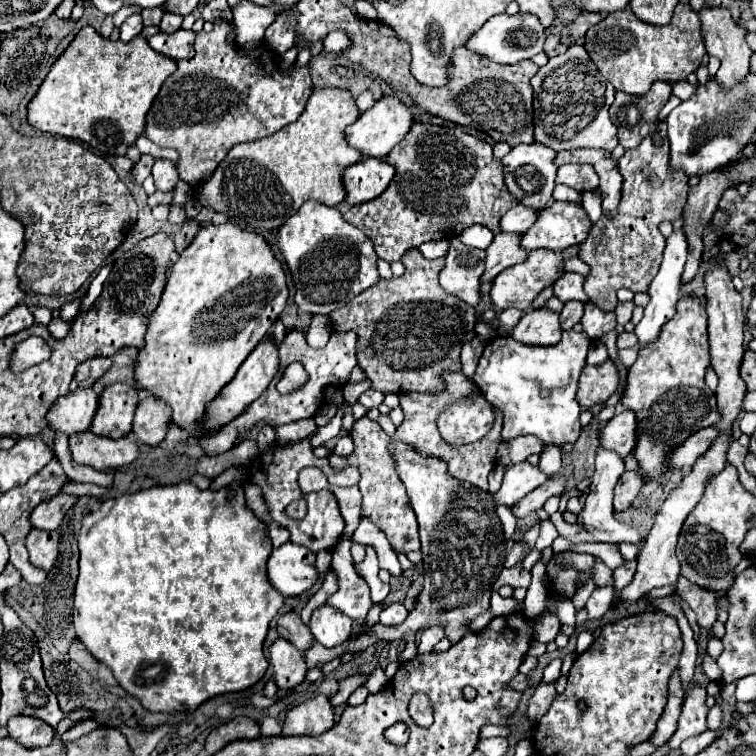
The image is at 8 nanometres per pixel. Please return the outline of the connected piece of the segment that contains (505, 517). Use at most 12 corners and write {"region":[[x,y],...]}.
{"region":[[497,505],[497,517],[503,525],[505,541],[513,537],[517,519],[511,509]]}

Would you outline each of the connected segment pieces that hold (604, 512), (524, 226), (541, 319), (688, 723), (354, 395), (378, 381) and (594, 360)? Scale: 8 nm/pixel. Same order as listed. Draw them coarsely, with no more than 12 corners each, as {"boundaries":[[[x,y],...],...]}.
{"boundaries":[[[597,451],[593,483],[577,523],[551,515],[571,543],[639,543],[641,535],[613,517],[613,487],[623,459]],[[515,205],[501,221],[505,233],[525,233],[537,215]],[[527,311],[511,337],[525,345],[559,343],[559,315]],[[705,689],[689,691],[669,749],[707,731]],[[371,381],[347,383],[342,388],[344,400],[354,404],[367,391]],[[403,255],[329,315],[355,331],[381,393],[441,393],[475,307],[441,289],[443,259]],[[593,341],[587,365],[599,365],[607,359],[607,347]]]}

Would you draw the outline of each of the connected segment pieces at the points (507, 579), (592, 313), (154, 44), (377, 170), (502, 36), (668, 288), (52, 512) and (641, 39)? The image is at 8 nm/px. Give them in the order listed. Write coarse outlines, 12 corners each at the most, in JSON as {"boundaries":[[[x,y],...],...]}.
{"boundaries":[[[521,563],[501,572],[495,587],[528,588],[531,574]],[[585,303],[581,325],[587,337],[613,331],[615,313]],[[193,31],[157,33],[151,49],[173,61],[193,57]],[[361,159],[343,171],[351,207],[381,195],[393,179],[385,159]],[[535,15],[491,17],[465,49],[499,65],[541,53]],[[683,231],[667,239],[649,303],[635,327],[653,343],[675,315],[687,255]],[[55,495],[31,513],[31,527],[55,531],[75,503]],[[677,5],[655,27],[631,9],[585,33],[617,89],[645,95],[703,55],[699,13]]]}

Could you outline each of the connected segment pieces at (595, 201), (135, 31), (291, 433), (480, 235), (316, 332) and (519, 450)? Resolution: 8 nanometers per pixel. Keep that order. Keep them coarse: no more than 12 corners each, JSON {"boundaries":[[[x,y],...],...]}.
{"boundaries":[[[583,191],[581,205],[589,221],[597,223],[603,215],[601,199]],[[131,15],[121,25],[121,41],[131,41],[143,29],[141,15]],[[311,417],[277,429],[279,443],[311,435],[317,425]],[[473,225],[459,239],[475,249],[485,249],[493,241],[491,229]],[[317,315],[311,321],[307,343],[325,347],[329,341],[327,317]],[[533,435],[503,441],[497,461],[505,467],[543,451]]]}

